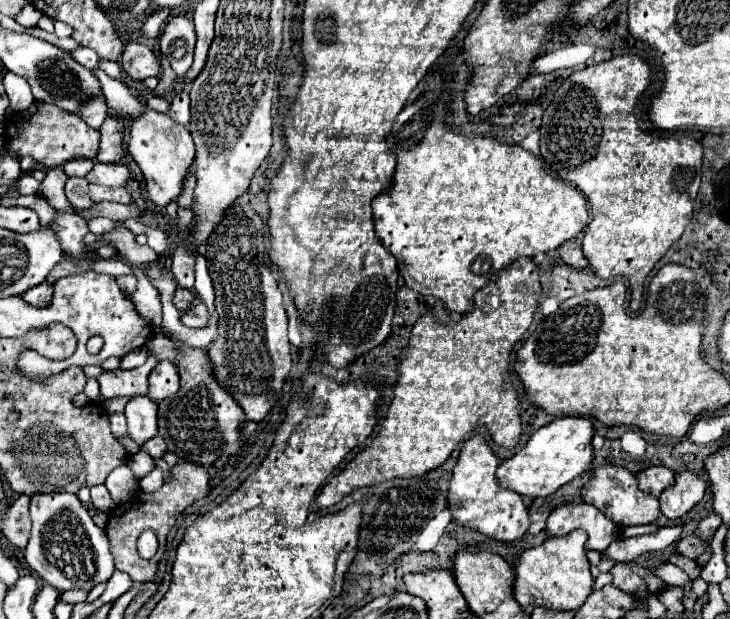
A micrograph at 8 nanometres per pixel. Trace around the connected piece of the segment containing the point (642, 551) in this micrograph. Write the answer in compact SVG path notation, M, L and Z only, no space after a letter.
M678 525L678 527L662 527L654 535L616 539L610 543L610 547L604 553L618 561L636 561L642 555L658 553L658 551L674 545L676 539L680 537L680 533L682 533L682 527Z

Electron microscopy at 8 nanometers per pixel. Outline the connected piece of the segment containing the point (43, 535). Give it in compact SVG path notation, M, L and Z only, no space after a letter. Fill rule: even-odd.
M40 493L30 497L32 535L24 549L26 563L40 579L58 587L58 591L86 589L108 581L114 573L114 561L108 551L108 537L104 529L96 527L88 509L74 493Z

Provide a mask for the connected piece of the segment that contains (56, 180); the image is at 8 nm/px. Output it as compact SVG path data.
M62 167L46 169L46 179L40 183L40 195L56 209L56 211L68 211L74 213L70 201L64 195L64 183L68 175L62 171Z

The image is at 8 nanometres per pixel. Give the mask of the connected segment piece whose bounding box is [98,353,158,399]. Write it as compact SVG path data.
M148 353L148 359L142 367L124 371L124 369L114 369L114 371L104 371L98 377L100 383L100 393L104 399L110 397L136 397L136 395L146 395L148 393L148 375L158 363L154 353Z

